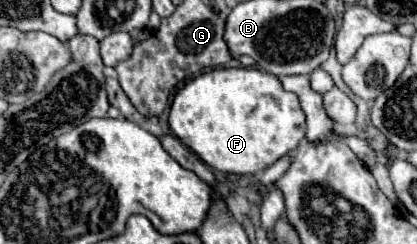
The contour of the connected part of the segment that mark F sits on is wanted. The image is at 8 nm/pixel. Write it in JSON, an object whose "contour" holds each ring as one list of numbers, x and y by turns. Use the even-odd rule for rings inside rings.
{"contour":[[254,67,212,69,186,83,172,101,168,117,172,133,190,147,212,169,236,175,262,173,286,153,294,151,306,135,306,115,294,93,286,91,276,75,262,73]]}

